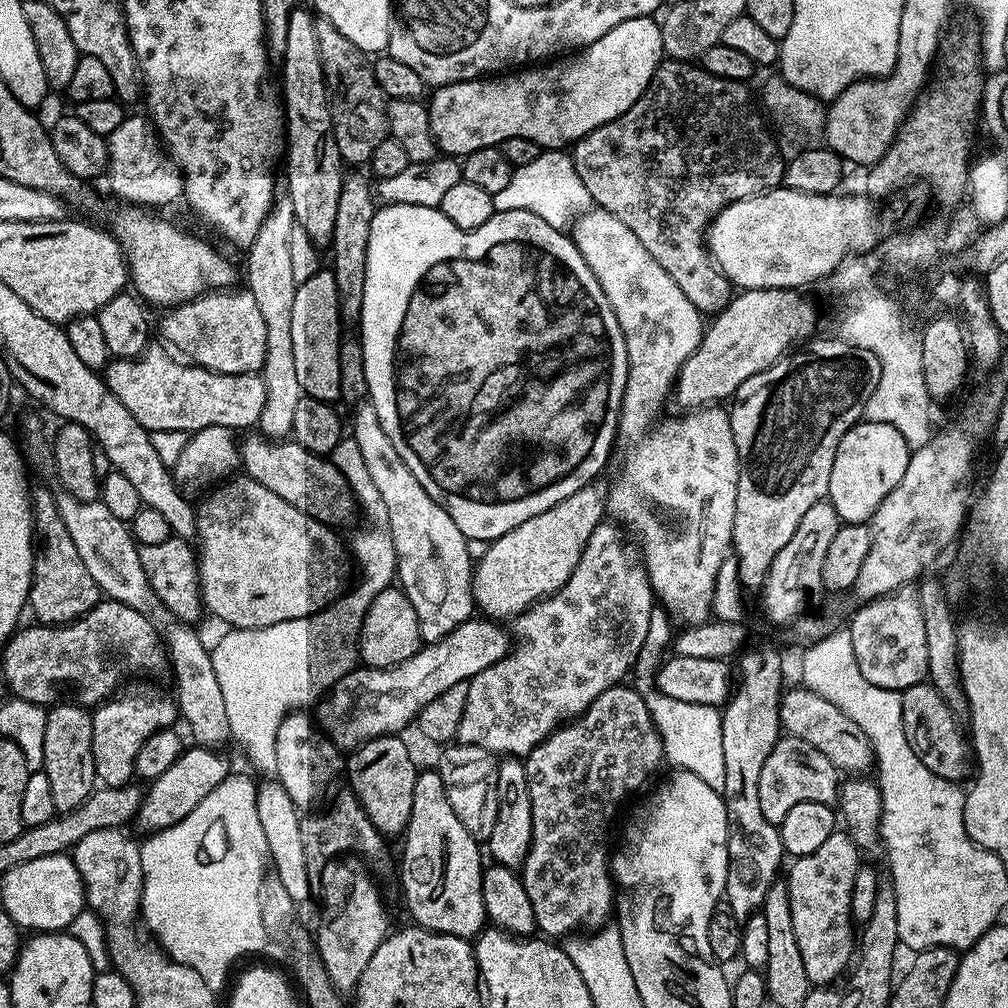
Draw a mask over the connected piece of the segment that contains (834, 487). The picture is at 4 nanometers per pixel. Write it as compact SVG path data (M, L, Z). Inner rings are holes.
M861 419L838 442L834 470L830 470L830 486L827 499L845 524L868 524L878 510L882 498L894 490L902 474L906 474L910 449L906 438L886 426L886 422L870 422Z

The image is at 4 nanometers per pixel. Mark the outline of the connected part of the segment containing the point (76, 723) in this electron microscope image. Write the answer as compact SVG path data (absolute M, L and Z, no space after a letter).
M75 702L53 704L47 709L45 756L42 771L50 778L50 791L57 813L63 814L82 806L97 787L92 753L92 712L85 705Z

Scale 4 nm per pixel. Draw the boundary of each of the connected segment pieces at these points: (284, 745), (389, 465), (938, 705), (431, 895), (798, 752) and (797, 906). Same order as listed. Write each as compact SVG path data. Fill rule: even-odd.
M297 710L282 718L282 726L278 726L276 754L278 766L275 775L282 786L286 786L286 794L290 794L290 798L294 798L294 802L302 810L311 809L308 808L311 804L316 804L323 798L324 791L335 782L339 772L341 775L346 764L341 749L324 735L313 713L308 710Z
M361 402L355 405L353 412L356 413L352 416L352 424L350 420L350 436L351 439L358 442L358 450L362 450L362 462L366 462L366 470L369 472L371 480L374 481L374 486L378 486L382 512L388 515L386 528L392 537L392 545L396 551L396 575L399 587L403 588L406 598L410 598L410 604L414 606L414 610L418 614L421 641L424 644L433 644L446 638L446 634L450 634L458 626L462 626L462 622L473 619L474 556L468 553L470 541L467 536L462 534L462 530L458 530L458 526L454 526L454 518L450 518L450 514L446 514L444 507L438 502L434 502L434 498L430 498L430 494L426 494L422 482L418 482L418 478L414 478L414 474L410 474L410 466L406 466L406 462L402 462L398 450L394 450L394 442L390 442L386 430L382 430L378 410L374 410L372 403Z
M927 681L905 688L900 696L902 730L905 731L910 750L938 777L946 778L952 783L964 781L972 772L972 751L967 735L963 735L960 730L957 715L946 705L945 699Z
M417 771L414 782L414 810L411 811L410 822L402 833L404 853L400 856L400 888L404 891L404 904L413 916L415 923L422 928L442 934L454 934L466 941L480 935L486 927L488 915L482 896L485 861L480 861L482 848L478 841L458 822L458 814L454 814L454 806L450 806L450 798L446 798L446 786L439 771Z
M787 734L770 750L770 758L762 765L762 778L758 782L758 798L762 801L762 814L766 822L779 826L782 818L798 802L822 802L835 805L840 795L841 773L823 754L818 754L810 742Z
M837 830L814 850L814 854L797 856L791 861L792 869L788 872L786 883L790 898L790 914L794 917L794 934L798 937L798 950L802 950L802 962L806 966L806 978L812 986L832 986L836 980L849 971L854 960L854 949L858 940L852 936L854 921L850 910L850 892L854 890L854 878L862 866L861 849L848 837L847 831Z

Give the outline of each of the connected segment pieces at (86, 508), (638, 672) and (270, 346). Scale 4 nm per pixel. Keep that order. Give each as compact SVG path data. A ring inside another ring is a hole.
M60 490L56 492L56 501L58 502L58 514L62 514L62 522L66 522L66 530L70 533L70 539L74 542L74 547L77 548L83 564L86 565L86 571L89 572L90 578L94 578L94 582L100 587L101 593L109 600L117 600L134 610L138 610L162 629L166 656L170 661L170 672L172 668L173 674L176 675L174 699L178 716L181 721L185 720L188 723L188 728L192 731L193 738L196 739L193 741L202 748L223 749L223 744L229 743L232 731L230 730L230 721L226 719L226 705L222 698L222 690L218 686L218 678L214 675L211 651L206 647L206 644L204 648L199 634L196 633L197 629L191 624L181 624L179 620L169 616L164 605L154 594L150 582L146 578L146 572L142 570L140 550L132 536L131 527L125 521L114 518L114 514L110 514L110 510L106 510L106 506L98 498L90 502L82 502L70 493Z
M653 607L652 628L646 630L646 642L642 642L642 650L636 659L634 687L644 697L646 710L650 710L652 720L656 723L664 747L664 760L672 763L673 769L695 774L696 777L702 778L702 782L706 782L706 786L710 786L715 792L723 793L726 786L726 762L722 758L721 709L694 702L678 702L678 698L670 698L654 687L656 672L665 655L666 645L674 636L672 628L674 629L673 621L663 607Z
M287 194L277 195L272 202L272 209L266 214L262 226L258 229L258 234L254 234L254 242L246 249L248 256L246 290L254 294L254 302L258 302L258 311L262 313L262 322L266 326L266 358L262 369L266 386L266 406L262 406L258 428L269 438L291 437L294 413L298 402L302 402L305 395L294 368L291 333L297 285L290 267L290 230L294 230L296 224L294 206L290 198Z

